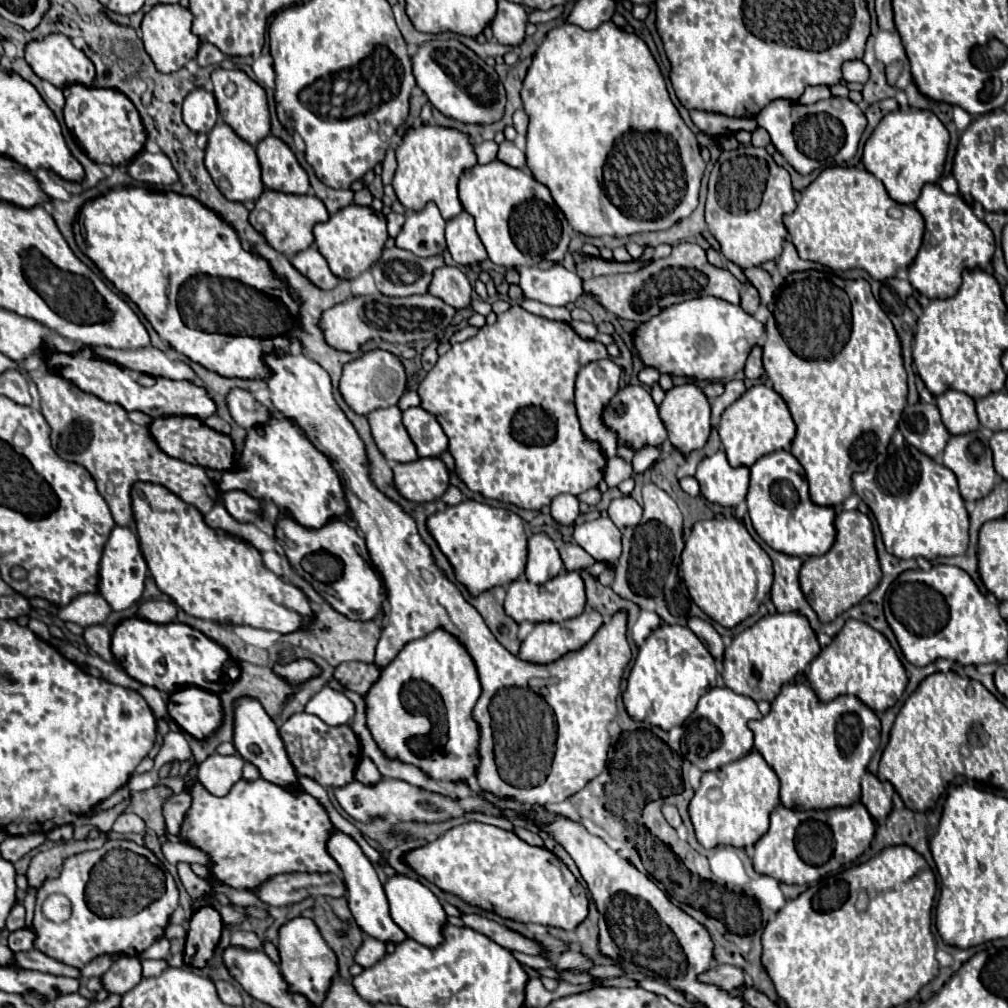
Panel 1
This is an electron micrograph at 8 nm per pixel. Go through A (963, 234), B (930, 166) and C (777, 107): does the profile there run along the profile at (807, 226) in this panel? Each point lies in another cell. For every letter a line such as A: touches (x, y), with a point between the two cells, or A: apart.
A: touches (922, 235)
B: touches (884, 186)
C: touches (832, 166)

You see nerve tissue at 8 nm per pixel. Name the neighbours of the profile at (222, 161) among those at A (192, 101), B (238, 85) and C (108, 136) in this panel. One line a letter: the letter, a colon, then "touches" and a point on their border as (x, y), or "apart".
A: touches (214, 125)
B: touches (236, 133)
C: apart

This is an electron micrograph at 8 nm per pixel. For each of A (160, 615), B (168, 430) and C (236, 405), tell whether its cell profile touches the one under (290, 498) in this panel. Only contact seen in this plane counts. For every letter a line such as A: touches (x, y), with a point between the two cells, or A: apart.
A: apart
B: touches (230, 468)
C: touches (267, 418)

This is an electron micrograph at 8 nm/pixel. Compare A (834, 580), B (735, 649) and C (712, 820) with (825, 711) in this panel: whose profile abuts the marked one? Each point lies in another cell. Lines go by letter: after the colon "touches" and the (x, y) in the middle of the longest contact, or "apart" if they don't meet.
A: apart
B: touches (780, 690)
C: touches (772, 770)

